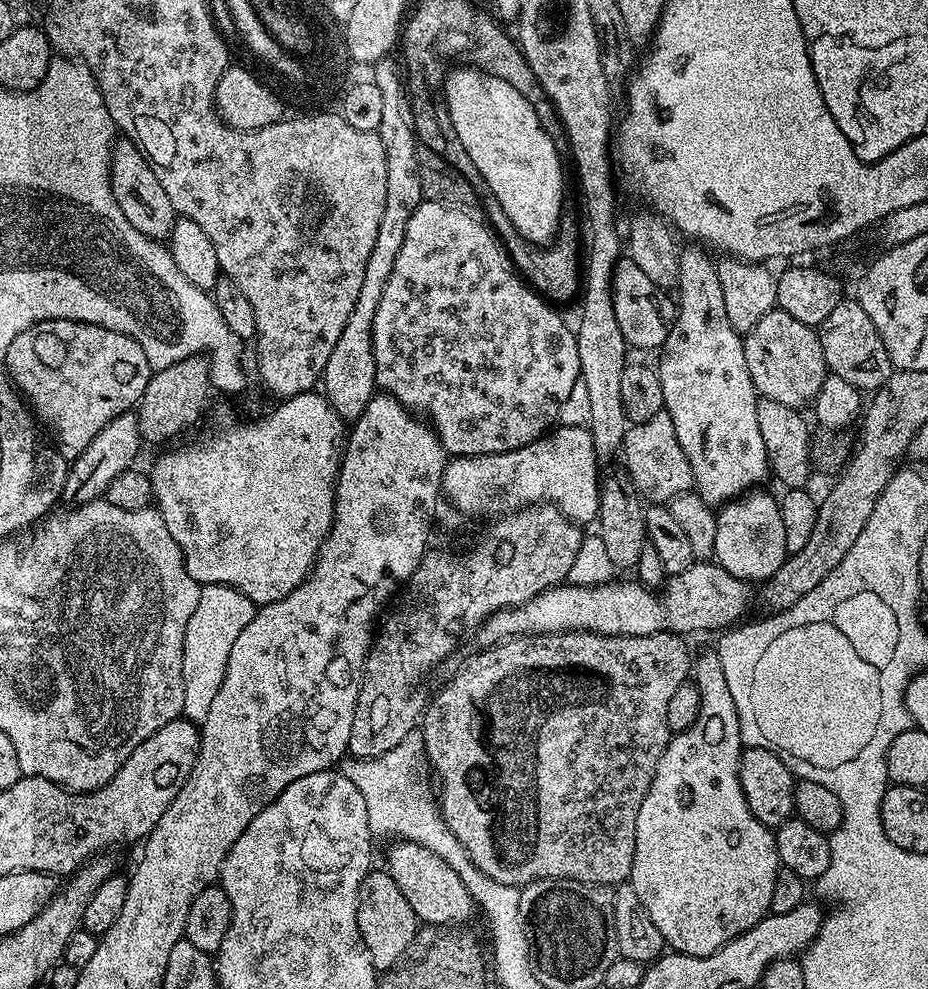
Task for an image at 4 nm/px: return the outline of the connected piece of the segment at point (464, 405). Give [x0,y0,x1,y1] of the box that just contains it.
[372,200,582,458]

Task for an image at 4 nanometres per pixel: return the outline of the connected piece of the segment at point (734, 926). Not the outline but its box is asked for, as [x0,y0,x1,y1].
[630,647,782,956]

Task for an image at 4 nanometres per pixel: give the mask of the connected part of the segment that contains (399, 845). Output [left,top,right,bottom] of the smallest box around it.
[388,840,474,924]

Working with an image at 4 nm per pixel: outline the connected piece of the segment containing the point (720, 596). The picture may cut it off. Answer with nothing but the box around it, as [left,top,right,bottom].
[478,562,754,646]

